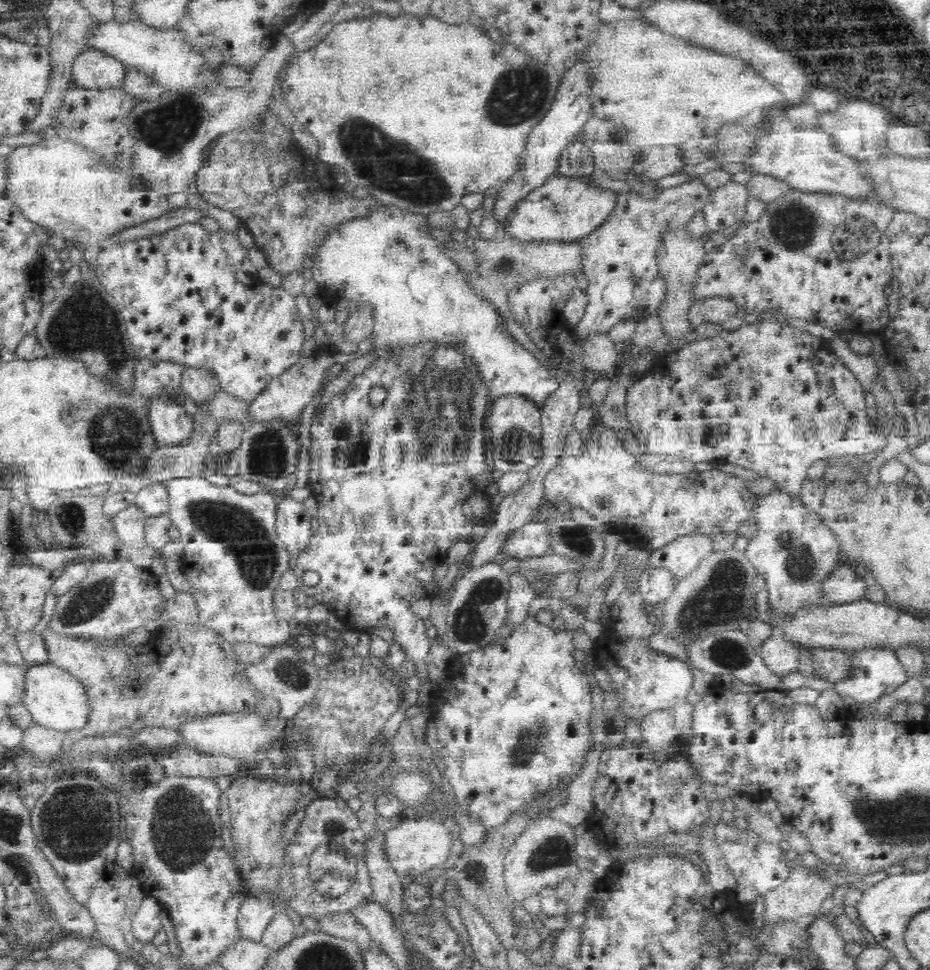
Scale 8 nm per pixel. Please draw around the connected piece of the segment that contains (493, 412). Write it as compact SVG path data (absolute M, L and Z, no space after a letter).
M510 393L491 402L487 419L491 466L495 475L529 472L543 454L541 412L543 407L522 394Z

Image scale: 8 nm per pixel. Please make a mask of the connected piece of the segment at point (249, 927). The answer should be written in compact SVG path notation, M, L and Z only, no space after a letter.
M249 895L237 916L237 927L242 939L261 942L269 922L277 912L267 898Z

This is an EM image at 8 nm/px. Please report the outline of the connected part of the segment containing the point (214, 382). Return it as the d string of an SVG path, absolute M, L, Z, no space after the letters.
M190 367L182 376L182 387L191 404L197 407L206 404L221 391L220 377L216 377L210 369Z

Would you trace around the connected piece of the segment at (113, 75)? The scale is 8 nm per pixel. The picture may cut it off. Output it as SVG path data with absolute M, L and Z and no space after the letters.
M82 50L72 66L72 80L82 89L112 90L123 88L125 64L99 50Z

